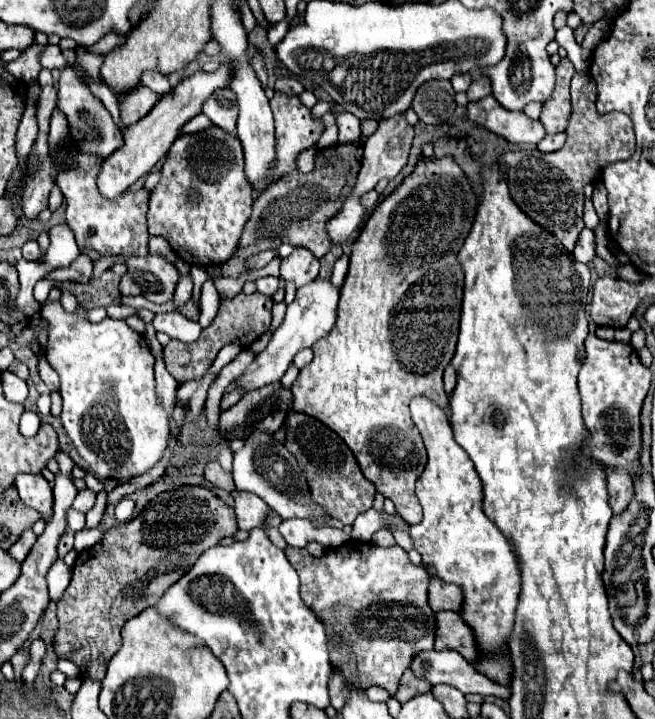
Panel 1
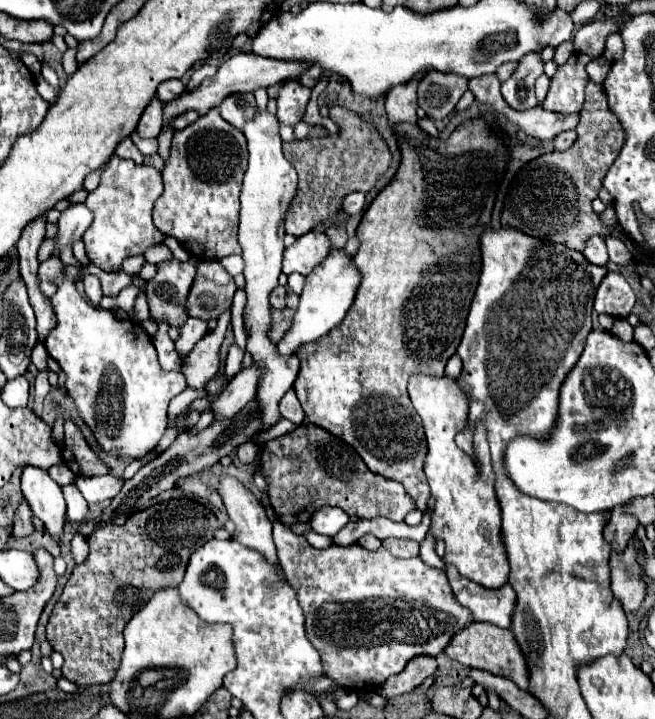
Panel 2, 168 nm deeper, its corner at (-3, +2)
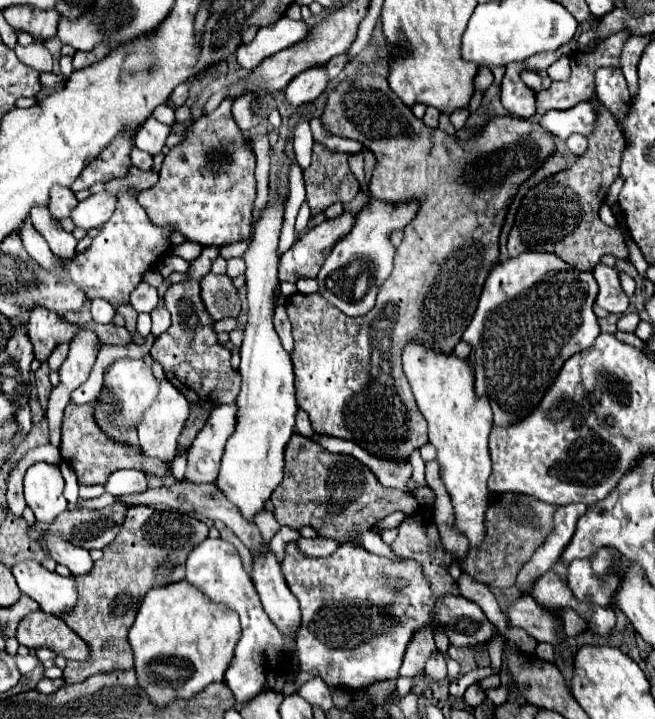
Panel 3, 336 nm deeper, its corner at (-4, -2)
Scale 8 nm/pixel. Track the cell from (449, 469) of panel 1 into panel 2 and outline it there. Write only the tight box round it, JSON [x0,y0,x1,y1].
[409,376,507,590]

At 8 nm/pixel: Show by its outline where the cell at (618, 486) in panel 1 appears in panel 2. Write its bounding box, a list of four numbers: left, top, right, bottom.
[607,506,639,550]

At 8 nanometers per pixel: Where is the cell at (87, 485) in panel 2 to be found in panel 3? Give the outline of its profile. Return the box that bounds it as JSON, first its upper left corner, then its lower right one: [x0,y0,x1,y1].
[106,470,148,494]

